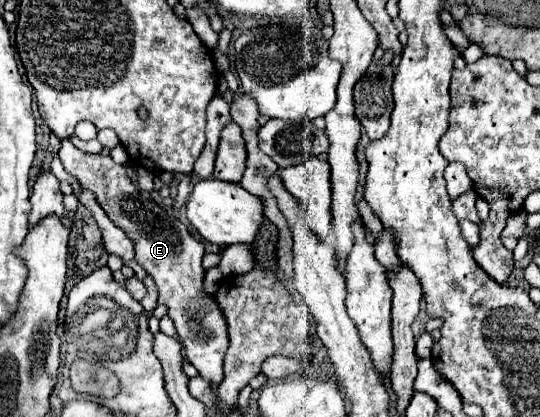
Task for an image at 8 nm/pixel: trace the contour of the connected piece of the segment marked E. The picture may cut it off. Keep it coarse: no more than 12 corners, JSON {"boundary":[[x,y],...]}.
{"boundary":[[111,156],[59,158],[133,240],[187,360],[223,380],[229,336],[203,244]]}

